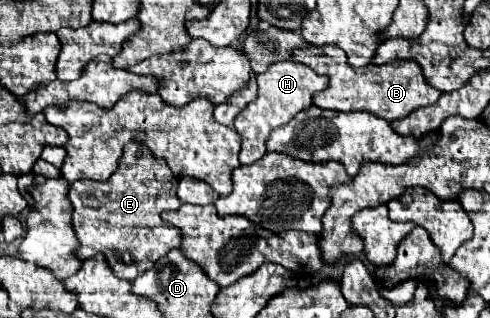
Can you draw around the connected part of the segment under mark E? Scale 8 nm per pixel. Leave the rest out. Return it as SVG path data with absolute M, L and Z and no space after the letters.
M127 144L119 160L117 170L105 182L73 182L67 198L73 206L73 230L79 240L77 258L87 260L95 254L103 254L113 274L123 280L135 280L149 270L169 250L179 246L179 230L167 226L161 220L163 210L179 208L181 202L175 194L177 178L171 174L165 162L153 158L143 148Z

